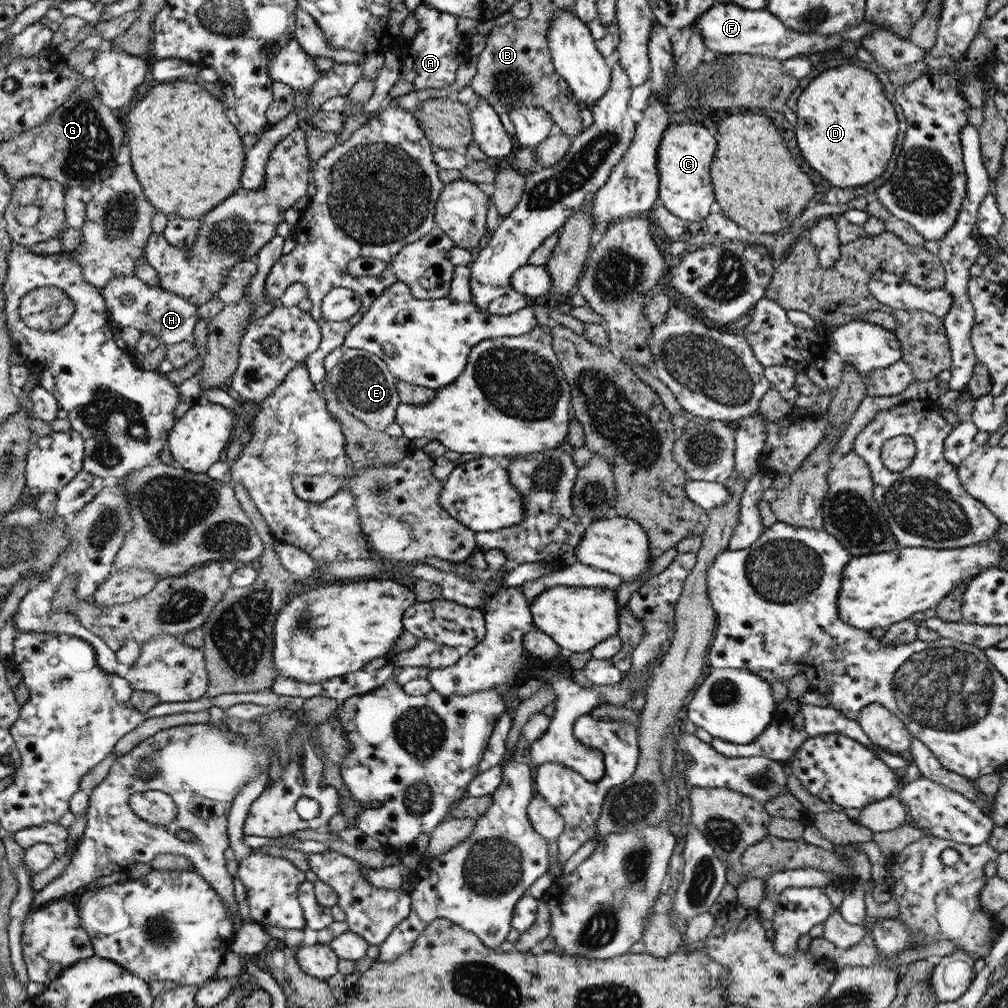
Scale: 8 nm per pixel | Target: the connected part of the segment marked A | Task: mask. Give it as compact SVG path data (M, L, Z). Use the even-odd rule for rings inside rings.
M422 1L413 12L420 25L421 32L416 39L410 40L410 44L403 50L401 56L404 63L401 78L412 84L412 91L444 90L450 88L456 80L456 70L469 59L473 59L470 54L470 46L467 38L456 28L457 17L442 12Z

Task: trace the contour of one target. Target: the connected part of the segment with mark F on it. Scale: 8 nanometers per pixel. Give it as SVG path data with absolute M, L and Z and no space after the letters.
M714 5L704 12L700 18L694 20L694 25L704 39L704 45L708 53L722 53L725 55L737 54L762 54L766 58L776 58L780 62L800 56L802 52L816 54L816 52L828 52L833 48L841 47L846 42L854 42L860 47L862 39L866 39L877 31L890 31L888 23L874 23L874 21L862 21L862 23L844 30L843 34L835 36L821 36L820 34L801 34L789 29L780 18L772 14L768 9L748 10L738 5Z

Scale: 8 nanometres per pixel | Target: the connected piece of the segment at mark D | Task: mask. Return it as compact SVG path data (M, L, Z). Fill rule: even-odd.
M840 66L813 78L797 100L796 138L802 156L831 186L858 188L880 178L892 158L898 119L873 72Z

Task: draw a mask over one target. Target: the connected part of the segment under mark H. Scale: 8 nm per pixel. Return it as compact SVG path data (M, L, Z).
M136 276L111 279L102 293L109 320L116 329L132 327L141 332L150 332L154 338L158 338L160 346L168 347L191 338L194 327L202 320L199 306L172 292L147 286Z

